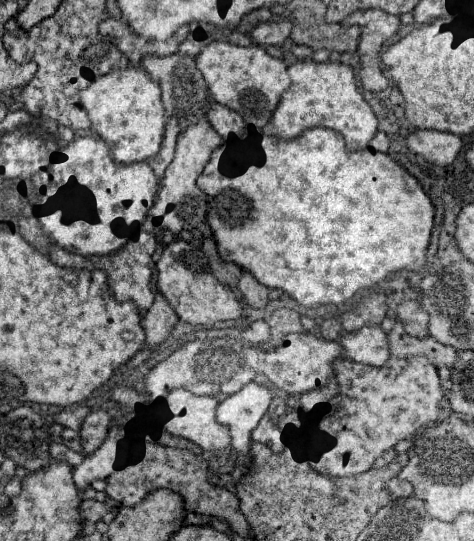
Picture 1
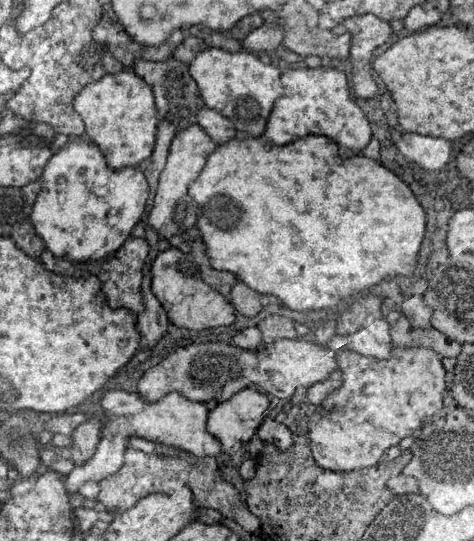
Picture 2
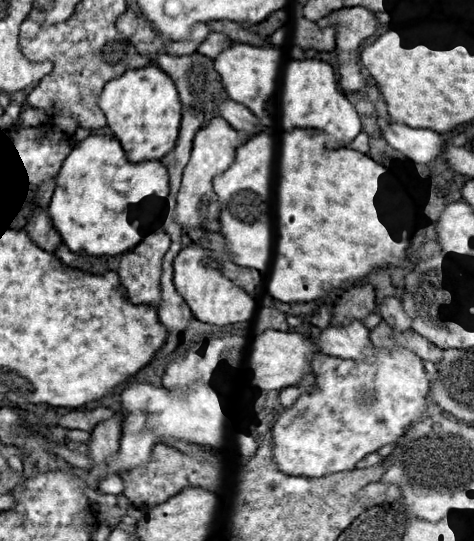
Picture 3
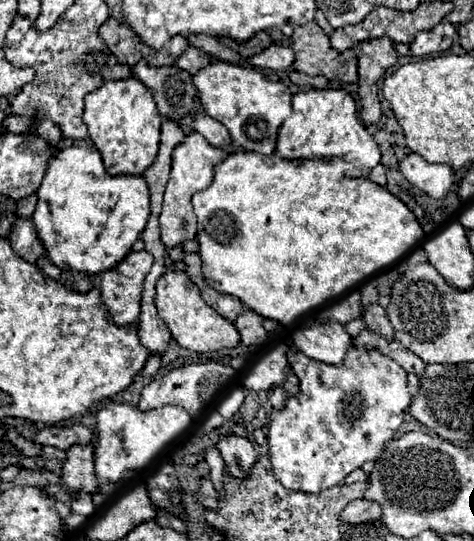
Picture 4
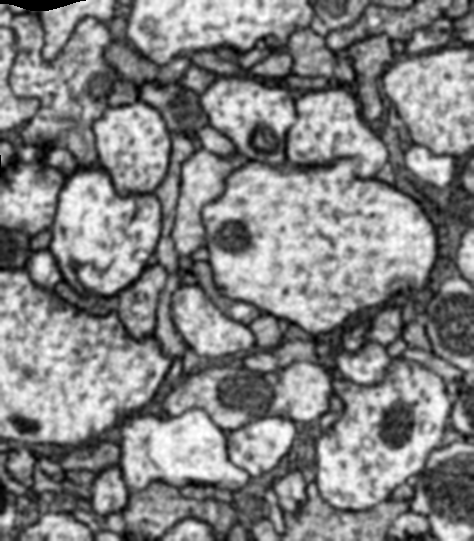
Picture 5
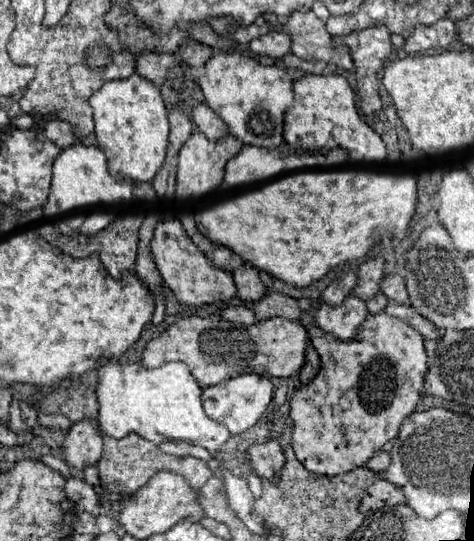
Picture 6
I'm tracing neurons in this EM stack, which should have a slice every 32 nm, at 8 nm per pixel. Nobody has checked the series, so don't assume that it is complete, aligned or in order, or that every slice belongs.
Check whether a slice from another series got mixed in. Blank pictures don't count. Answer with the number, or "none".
none

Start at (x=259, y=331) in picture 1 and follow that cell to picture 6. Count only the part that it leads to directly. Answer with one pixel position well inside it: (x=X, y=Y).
(x=241, y=315)

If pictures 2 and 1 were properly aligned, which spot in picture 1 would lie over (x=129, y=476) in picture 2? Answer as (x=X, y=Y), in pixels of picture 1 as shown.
(x=136, y=470)

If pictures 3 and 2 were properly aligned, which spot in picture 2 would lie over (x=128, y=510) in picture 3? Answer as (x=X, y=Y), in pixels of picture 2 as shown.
(x=101, y=514)

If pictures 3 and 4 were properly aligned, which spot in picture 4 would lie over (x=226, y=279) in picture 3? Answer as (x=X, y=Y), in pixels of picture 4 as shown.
(x=207, y=305)

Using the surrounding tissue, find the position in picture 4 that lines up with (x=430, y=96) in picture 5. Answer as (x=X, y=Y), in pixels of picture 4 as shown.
(x=428, y=103)

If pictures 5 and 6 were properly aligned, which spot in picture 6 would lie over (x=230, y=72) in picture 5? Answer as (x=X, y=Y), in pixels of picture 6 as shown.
(x=229, y=46)

